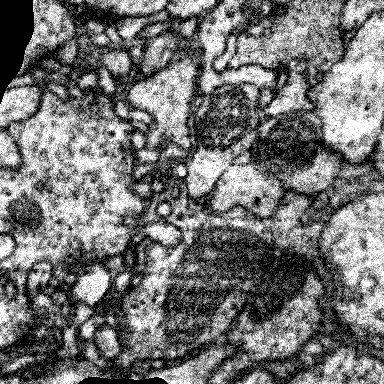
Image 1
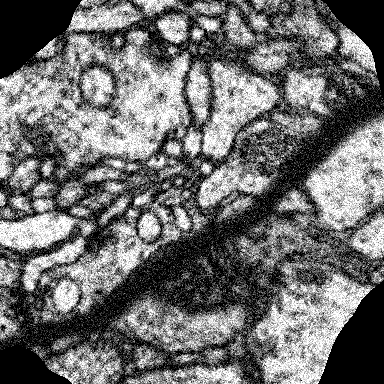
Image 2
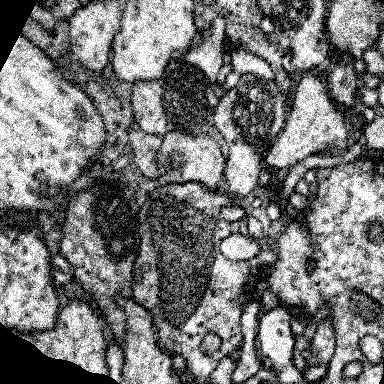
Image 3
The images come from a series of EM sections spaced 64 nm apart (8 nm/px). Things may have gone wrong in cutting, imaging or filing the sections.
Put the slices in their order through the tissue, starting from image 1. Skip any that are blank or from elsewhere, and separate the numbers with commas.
1, 3, 2

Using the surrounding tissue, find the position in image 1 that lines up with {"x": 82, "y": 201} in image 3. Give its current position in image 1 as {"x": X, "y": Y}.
{"x": 323, "y": 280}

